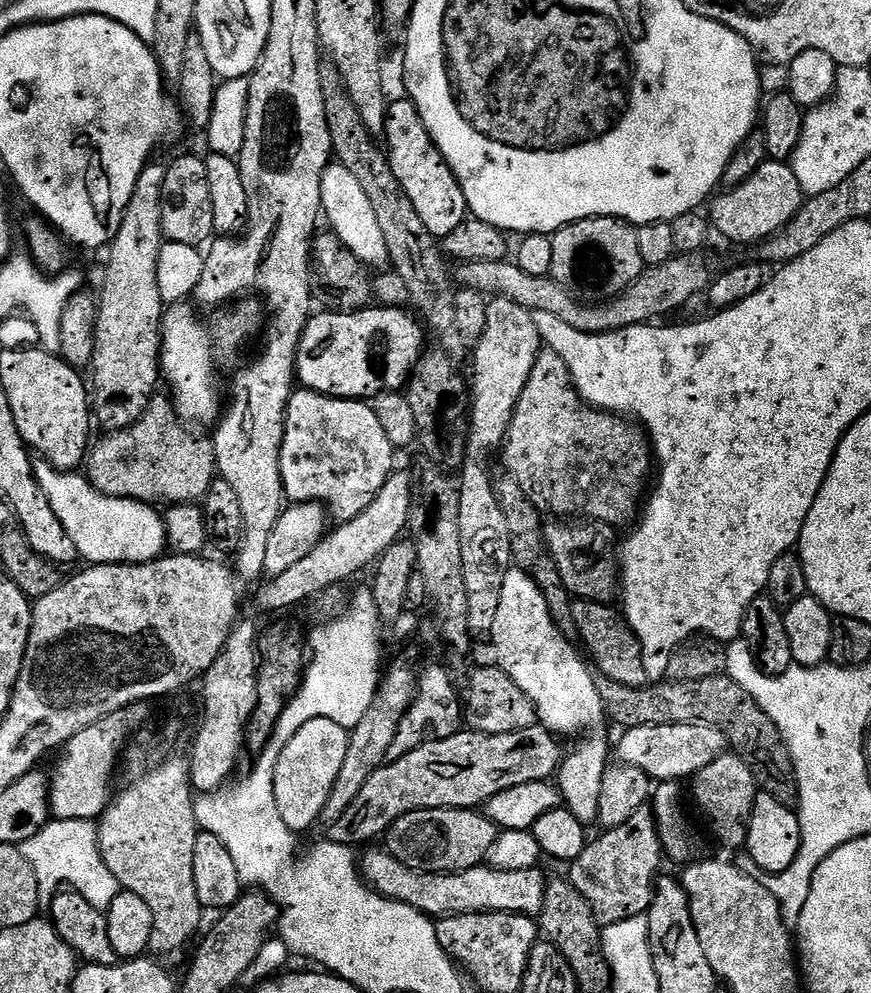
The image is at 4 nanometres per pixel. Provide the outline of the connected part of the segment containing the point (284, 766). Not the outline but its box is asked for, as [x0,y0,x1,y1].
[274,718,349,834]

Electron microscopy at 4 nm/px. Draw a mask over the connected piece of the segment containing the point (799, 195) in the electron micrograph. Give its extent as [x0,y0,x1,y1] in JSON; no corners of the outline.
[710,158,805,246]

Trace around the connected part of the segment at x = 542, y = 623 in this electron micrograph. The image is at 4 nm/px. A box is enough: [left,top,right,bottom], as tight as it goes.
[491,570,610,826]

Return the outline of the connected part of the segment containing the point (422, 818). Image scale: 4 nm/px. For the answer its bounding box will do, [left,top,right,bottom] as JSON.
[386,808,498,872]

